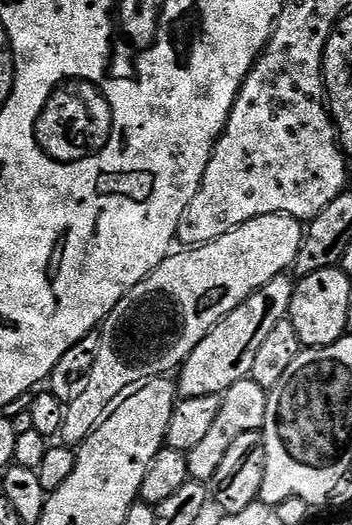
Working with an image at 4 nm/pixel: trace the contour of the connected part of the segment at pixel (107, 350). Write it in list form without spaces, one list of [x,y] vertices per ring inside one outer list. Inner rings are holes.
[[[269,214],[253,218],[221,234],[221,238],[213,242],[201,244],[198,248],[179,250],[183,252],[176,251],[163,260],[157,270],[150,272],[140,284],[133,286],[133,290],[125,294],[125,298],[121,298],[121,302],[117,302],[115,309],[103,321],[99,352],[95,355],[95,365],[89,374],[89,390],[84,390],[73,403],[66,405],[62,443],[78,446],[92,435],[102,425],[105,414],[112,411],[111,396],[126,397],[137,382],[150,381],[153,374],[174,373],[177,366],[182,365],[185,357],[197,346],[197,342],[205,338],[205,334],[213,330],[213,326],[217,326],[217,322],[221,322],[225,314],[237,310],[237,306],[241,306],[241,302],[245,302],[249,294],[265,286],[265,282],[284,275],[294,265],[304,235],[304,225],[295,217]]]

